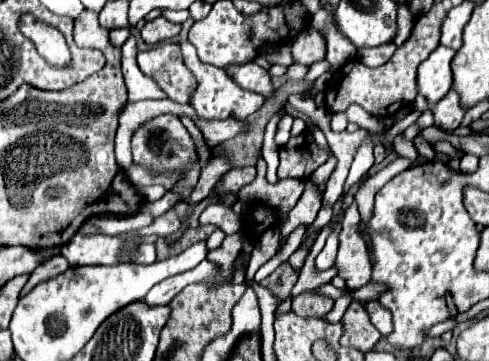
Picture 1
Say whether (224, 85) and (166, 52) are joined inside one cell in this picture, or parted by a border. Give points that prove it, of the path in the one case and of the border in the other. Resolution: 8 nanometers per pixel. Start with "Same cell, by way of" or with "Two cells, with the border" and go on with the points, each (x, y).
Two cells, with the border (180, 44), (185, 65), (188, 67), (188, 70), (192, 71), (192, 74), (196, 77), (197, 82), (196, 91), (192, 92), (191, 104)

